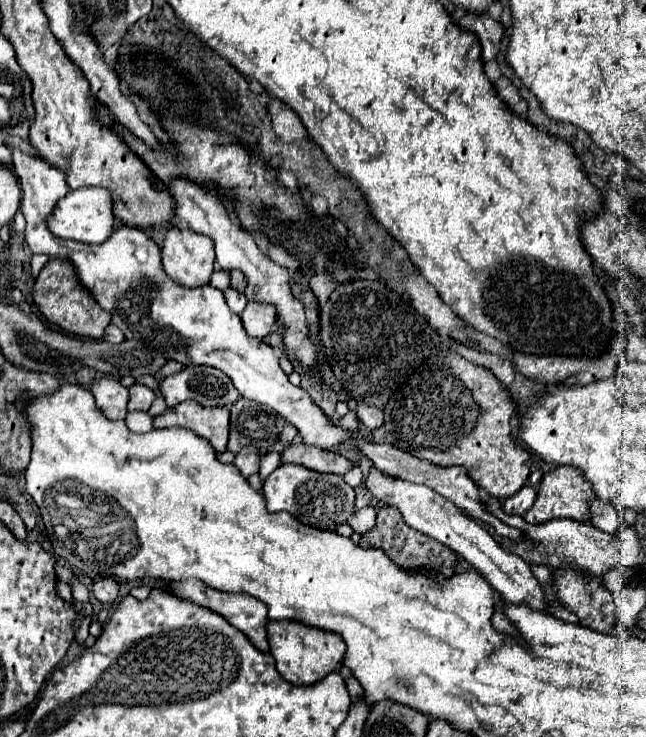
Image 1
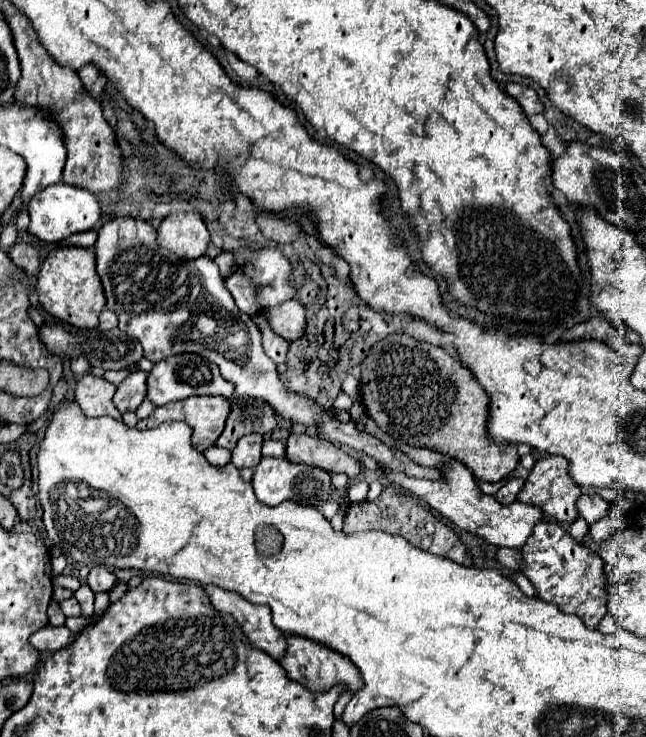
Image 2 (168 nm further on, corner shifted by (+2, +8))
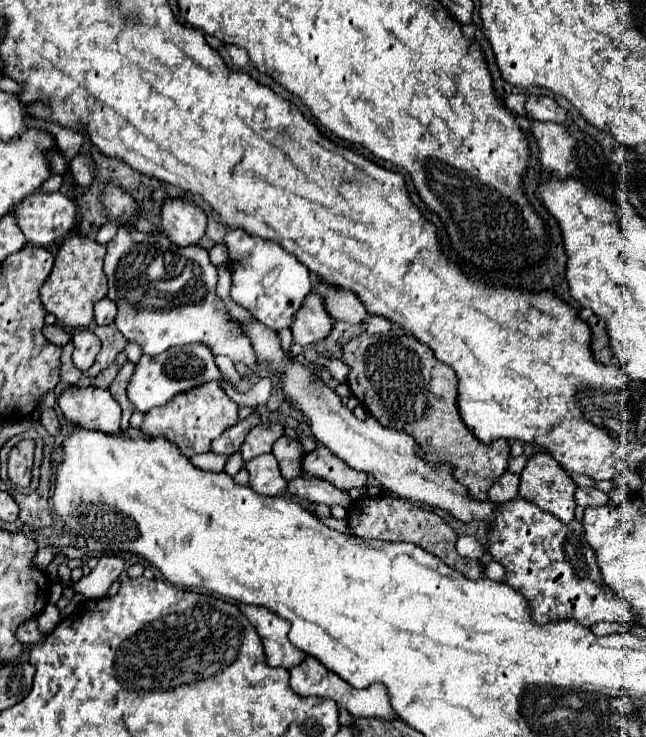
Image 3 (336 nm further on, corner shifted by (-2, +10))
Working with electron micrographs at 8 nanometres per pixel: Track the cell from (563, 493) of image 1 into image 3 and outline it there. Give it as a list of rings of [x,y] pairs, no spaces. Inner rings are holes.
[[[539,452],[535,456],[529,458],[527,466],[521,472],[521,484],[519,484],[519,496],[537,504],[541,510],[553,514],[555,518],[559,518],[561,522],[569,524],[575,518],[575,500],[573,494],[577,490],[577,484],[571,480],[571,476],[559,468],[559,464],[553,460],[553,456],[549,452]]]

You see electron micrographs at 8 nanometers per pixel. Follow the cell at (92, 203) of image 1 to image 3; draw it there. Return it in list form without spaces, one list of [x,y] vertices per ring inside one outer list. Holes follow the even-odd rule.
[[[61,190],[47,192],[47,194],[33,192],[19,204],[19,208],[15,208],[15,214],[17,214],[17,224],[19,224],[21,232],[25,234],[27,242],[31,242],[35,246],[49,246],[49,244],[57,242],[59,238],[67,238],[77,228],[77,206],[73,202],[73,198],[69,198]]]

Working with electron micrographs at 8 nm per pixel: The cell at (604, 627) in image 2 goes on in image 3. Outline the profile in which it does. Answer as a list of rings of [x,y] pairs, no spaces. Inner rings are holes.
[[[599,622],[599,624],[593,624],[591,626],[593,634],[597,636],[607,636],[607,634],[615,634],[621,630],[621,624],[619,622]]]

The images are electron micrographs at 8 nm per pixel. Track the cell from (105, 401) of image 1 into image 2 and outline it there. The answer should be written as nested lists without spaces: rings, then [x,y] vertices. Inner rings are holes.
[[[85,374],[79,378],[75,386],[75,402],[87,416],[111,416],[115,420],[121,420],[121,412],[113,404],[115,386],[109,384],[103,378],[97,378],[93,374]]]

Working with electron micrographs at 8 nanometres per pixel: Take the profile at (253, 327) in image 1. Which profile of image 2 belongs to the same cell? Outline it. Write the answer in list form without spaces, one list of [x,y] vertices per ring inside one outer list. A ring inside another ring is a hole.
[[[291,300],[275,308],[275,316],[269,320],[271,328],[281,334],[285,340],[297,340],[305,334],[307,328],[307,316],[305,308],[299,300]]]

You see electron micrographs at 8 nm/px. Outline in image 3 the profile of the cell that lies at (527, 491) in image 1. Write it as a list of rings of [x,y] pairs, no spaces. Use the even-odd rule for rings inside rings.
[[[505,472],[493,486],[489,492],[489,500],[495,504],[505,504],[517,498],[517,488],[519,488],[519,476]]]

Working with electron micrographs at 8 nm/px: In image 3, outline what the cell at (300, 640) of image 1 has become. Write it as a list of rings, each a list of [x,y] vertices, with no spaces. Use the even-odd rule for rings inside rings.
[[[305,656],[305,660],[299,666],[293,666],[289,670],[291,674],[291,688],[295,694],[299,696],[319,696],[319,698],[331,698],[335,700],[339,706],[345,706],[353,716],[357,718],[371,718],[371,716],[379,716],[379,718],[397,718],[395,712],[391,712],[391,706],[387,704],[387,690],[383,688],[383,684],[371,684],[369,688],[357,690],[351,684],[347,684],[343,678],[339,678],[335,672],[327,670],[317,658],[313,656]]]

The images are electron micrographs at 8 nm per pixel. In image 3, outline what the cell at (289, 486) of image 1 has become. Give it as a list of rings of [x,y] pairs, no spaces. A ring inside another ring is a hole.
[[[273,454],[257,456],[255,460],[247,462],[245,468],[249,470],[249,486],[263,496],[281,496],[287,492],[289,480],[281,476],[277,460]]]

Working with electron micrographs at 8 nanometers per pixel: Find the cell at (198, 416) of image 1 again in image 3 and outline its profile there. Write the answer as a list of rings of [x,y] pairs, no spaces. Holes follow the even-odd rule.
[[[203,384],[191,392],[183,392],[177,396],[177,400],[171,400],[171,404],[151,408],[145,414],[145,420],[141,424],[141,432],[147,436],[167,436],[171,438],[185,456],[197,456],[211,450],[211,442],[219,438],[229,426],[237,422],[237,410],[239,406],[219,388],[219,384]]]

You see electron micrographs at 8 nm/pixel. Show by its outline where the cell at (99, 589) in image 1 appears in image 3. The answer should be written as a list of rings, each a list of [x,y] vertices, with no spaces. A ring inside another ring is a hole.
[[[103,556],[99,564],[79,580],[79,594],[85,598],[103,598],[109,590],[109,586],[119,578],[123,572],[125,562],[117,556]],[[103,590],[103,594],[101,594]]]

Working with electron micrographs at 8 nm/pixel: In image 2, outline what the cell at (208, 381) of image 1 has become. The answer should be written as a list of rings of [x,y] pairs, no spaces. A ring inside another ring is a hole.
[[[175,354],[171,358],[163,358],[155,362],[151,372],[147,374],[147,400],[151,400],[155,406],[203,394],[221,394],[225,398],[231,398],[233,392],[235,386],[231,386],[231,382],[221,376],[219,368],[199,354]]]

